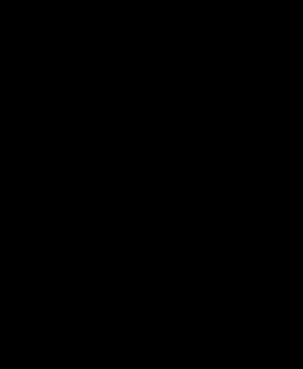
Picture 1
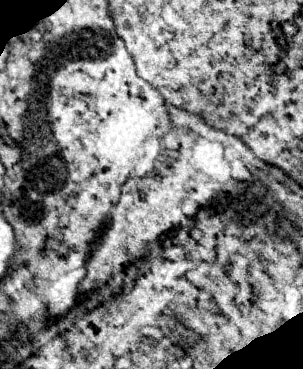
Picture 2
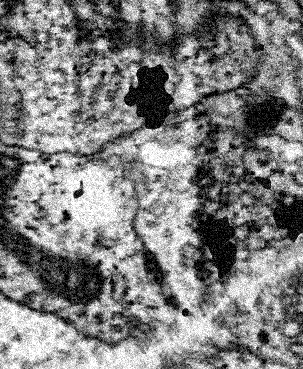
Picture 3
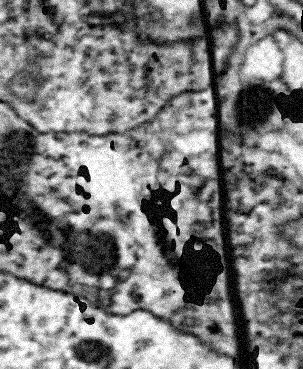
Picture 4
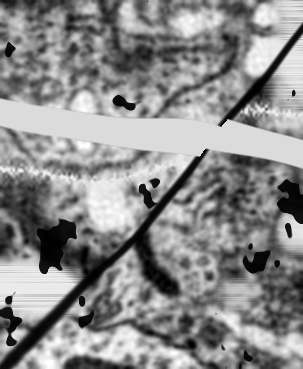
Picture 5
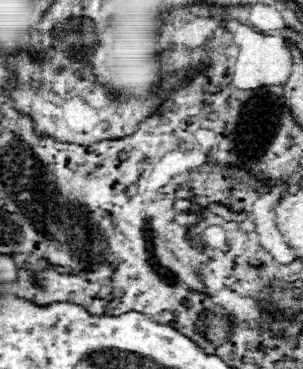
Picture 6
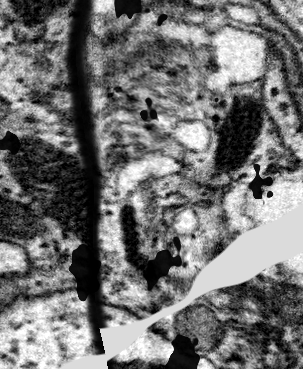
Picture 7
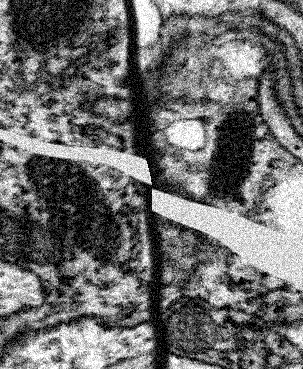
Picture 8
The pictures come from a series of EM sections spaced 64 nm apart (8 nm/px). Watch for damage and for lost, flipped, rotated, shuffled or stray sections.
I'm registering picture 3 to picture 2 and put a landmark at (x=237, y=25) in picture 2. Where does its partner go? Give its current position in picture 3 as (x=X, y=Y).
(x=69, y=43)

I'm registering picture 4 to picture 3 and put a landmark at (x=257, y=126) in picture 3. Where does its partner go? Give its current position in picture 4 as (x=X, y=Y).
(x=250, y=111)

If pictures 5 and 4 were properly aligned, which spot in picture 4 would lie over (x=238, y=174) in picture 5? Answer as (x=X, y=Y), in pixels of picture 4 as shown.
(x=232, y=173)

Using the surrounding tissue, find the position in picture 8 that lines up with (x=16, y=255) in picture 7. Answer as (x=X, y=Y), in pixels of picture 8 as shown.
(x=24, y=277)

